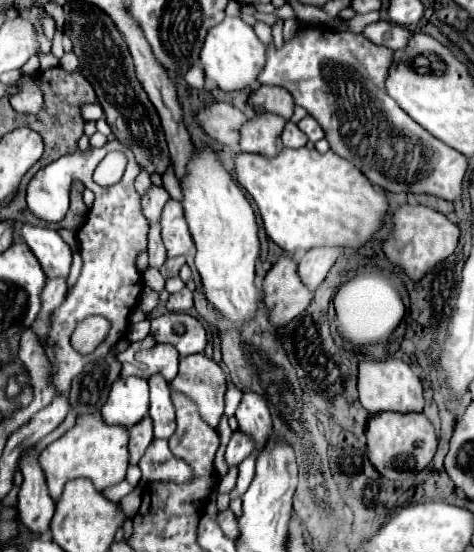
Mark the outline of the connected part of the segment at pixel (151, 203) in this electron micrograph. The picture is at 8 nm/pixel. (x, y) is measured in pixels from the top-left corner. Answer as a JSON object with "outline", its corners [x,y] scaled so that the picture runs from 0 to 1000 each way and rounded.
{"outline":[[[323,337],[302,359],[297,359],[297,373],[302,373],[302,391],[314,399],[314,406],[331,406],[340,399],[340,380],[348,373],[348,366],[357,362],[352,344]]]}

